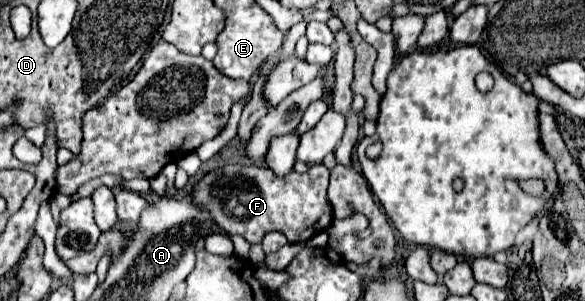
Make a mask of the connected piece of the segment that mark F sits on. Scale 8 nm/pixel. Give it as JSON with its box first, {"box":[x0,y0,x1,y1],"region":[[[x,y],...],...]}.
{"box":[190,164,332,244],"region":[[[232,164],[204,174],[190,196],[228,236],[238,234],[248,244],[260,244],[268,232],[280,232],[290,244],[304,244],[332,222],[332,208],[326,198],[328,176],[324,164],[310,166],[304,174],[290,172],[286,176],[276,176],[270,168],[256,164]]]}

